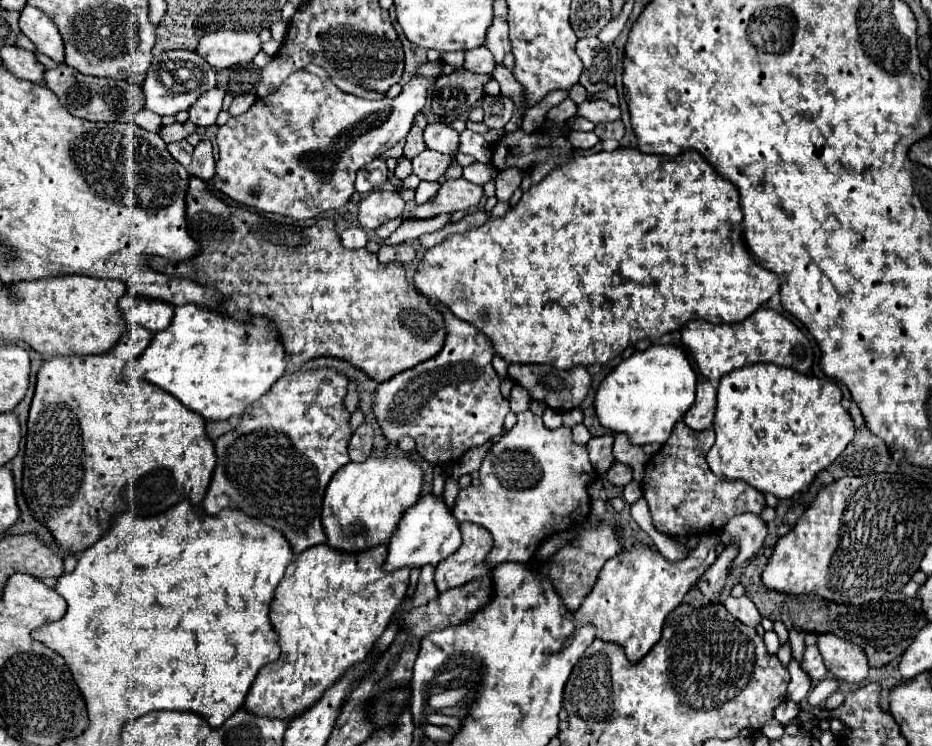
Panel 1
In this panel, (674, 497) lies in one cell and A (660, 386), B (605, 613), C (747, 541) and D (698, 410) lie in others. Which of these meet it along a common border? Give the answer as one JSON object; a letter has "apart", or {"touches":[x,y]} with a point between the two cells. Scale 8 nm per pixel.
{"A":{"touches":[671,431]},"B":{"touches":[706,534]},"C":{"touches":[737,515]},"D":{"touches":[695,429]}}

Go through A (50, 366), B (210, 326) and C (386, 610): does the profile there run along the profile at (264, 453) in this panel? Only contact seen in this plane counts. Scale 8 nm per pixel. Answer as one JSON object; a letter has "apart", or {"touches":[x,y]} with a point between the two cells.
{"A":{"touches":[212,473]},"B":{"touches":[263,395]},"C":{"touches":[309,547]}}

